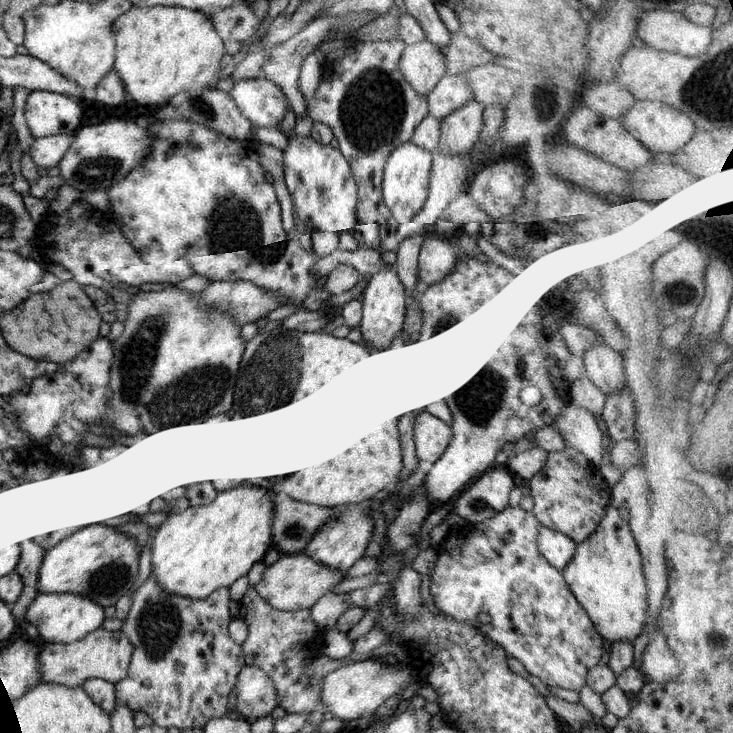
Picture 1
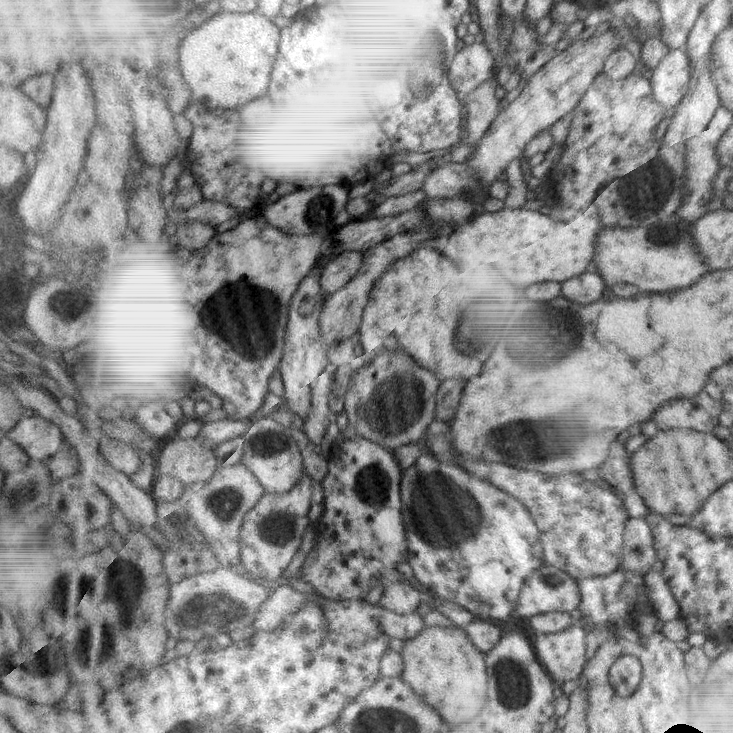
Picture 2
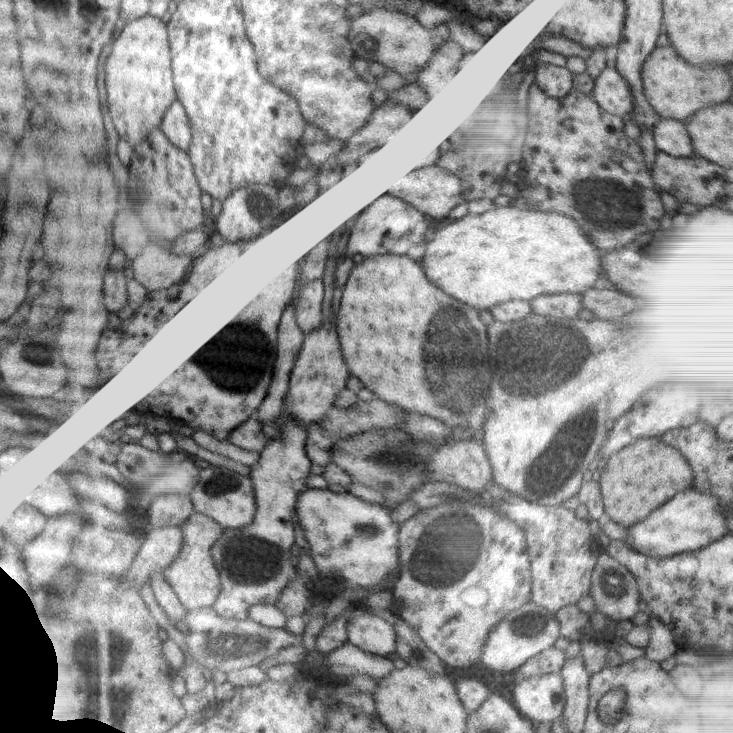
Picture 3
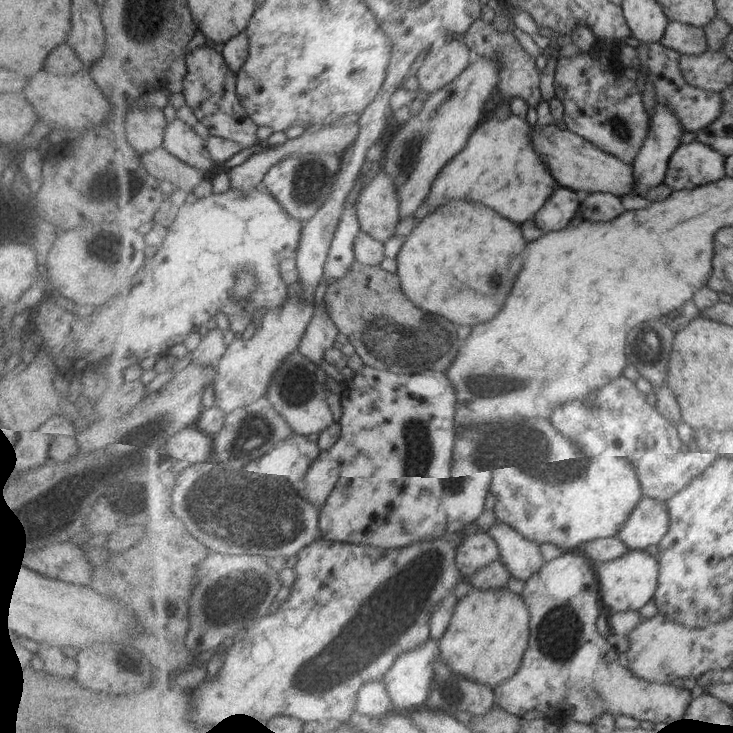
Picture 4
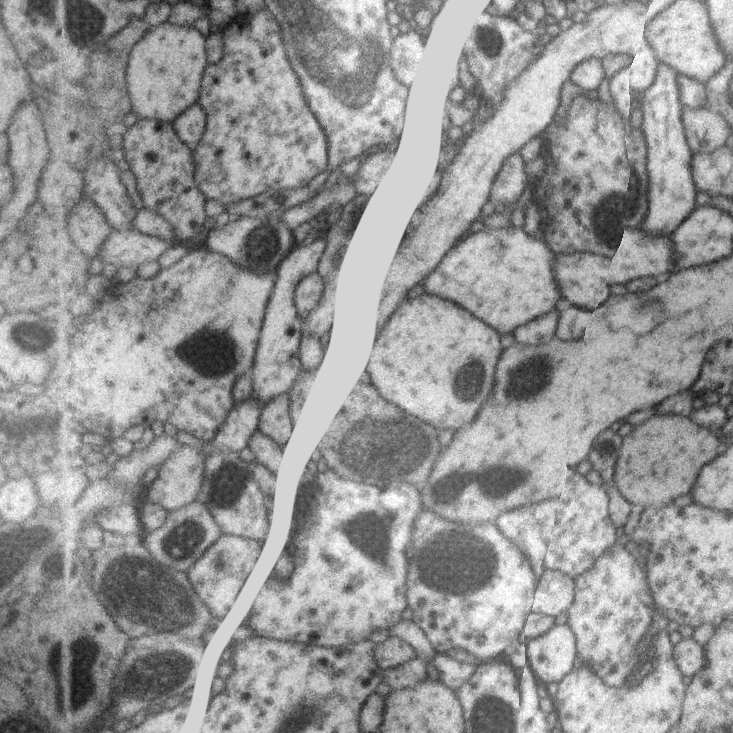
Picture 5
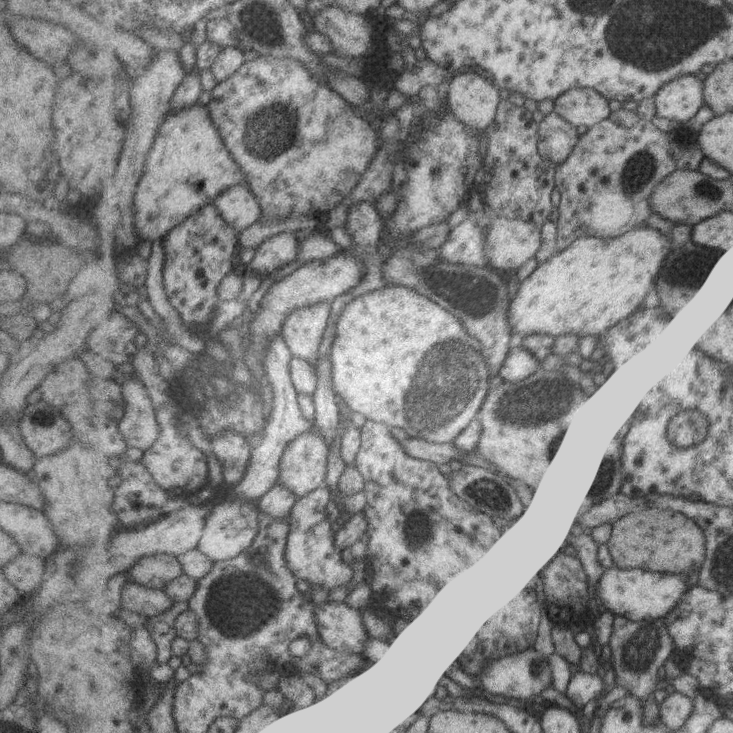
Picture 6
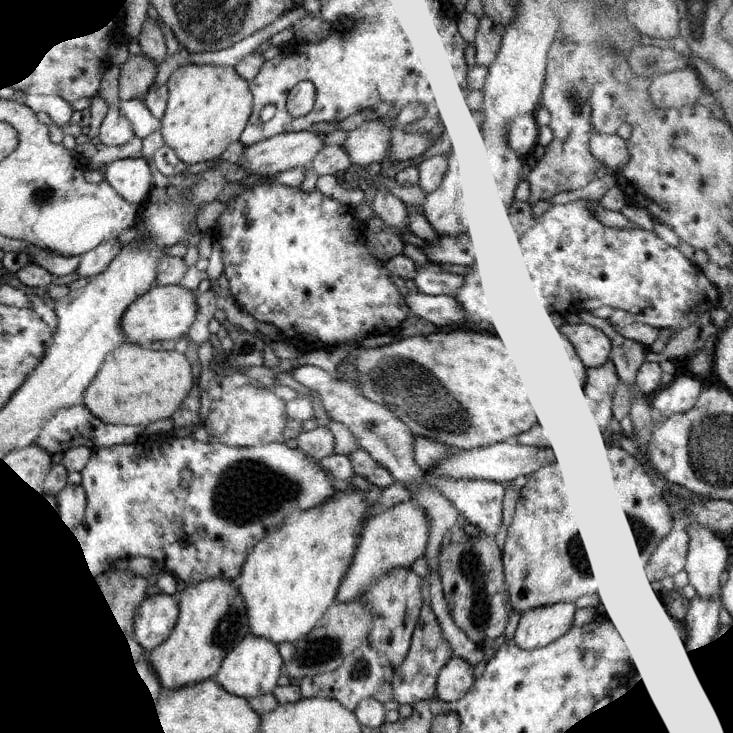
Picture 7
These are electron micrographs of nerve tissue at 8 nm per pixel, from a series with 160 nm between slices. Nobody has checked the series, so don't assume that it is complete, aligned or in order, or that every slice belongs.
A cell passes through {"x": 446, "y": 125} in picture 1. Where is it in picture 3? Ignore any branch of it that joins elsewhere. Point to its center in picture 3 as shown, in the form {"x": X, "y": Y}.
{"x": 169, "y": 510}

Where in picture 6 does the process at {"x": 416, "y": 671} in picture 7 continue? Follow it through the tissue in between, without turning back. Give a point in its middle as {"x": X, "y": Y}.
{"x": 557, "y": 139}

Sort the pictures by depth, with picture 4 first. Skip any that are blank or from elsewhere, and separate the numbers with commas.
4, 5, 2, 3, 1, 6, 7

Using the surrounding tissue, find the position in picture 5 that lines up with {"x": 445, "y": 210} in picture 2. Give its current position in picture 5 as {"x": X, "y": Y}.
{"x": 427, "y": 235}

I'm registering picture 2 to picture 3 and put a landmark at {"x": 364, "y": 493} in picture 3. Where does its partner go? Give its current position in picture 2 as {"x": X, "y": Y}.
{"x": 363, "y": 445}

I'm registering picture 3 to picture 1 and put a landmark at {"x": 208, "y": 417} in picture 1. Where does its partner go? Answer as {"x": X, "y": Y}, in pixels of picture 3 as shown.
{"x": 515, "y": 327}

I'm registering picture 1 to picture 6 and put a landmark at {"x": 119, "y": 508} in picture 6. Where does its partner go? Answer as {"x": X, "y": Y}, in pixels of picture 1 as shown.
{"x": 520, "y": 177}

